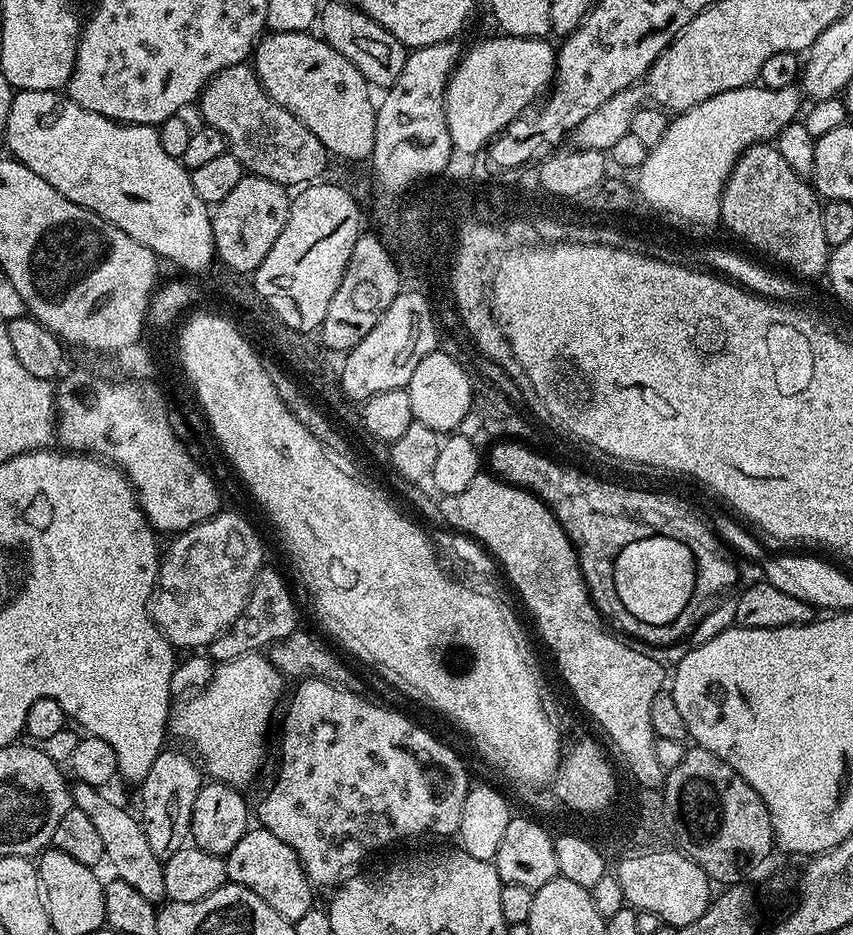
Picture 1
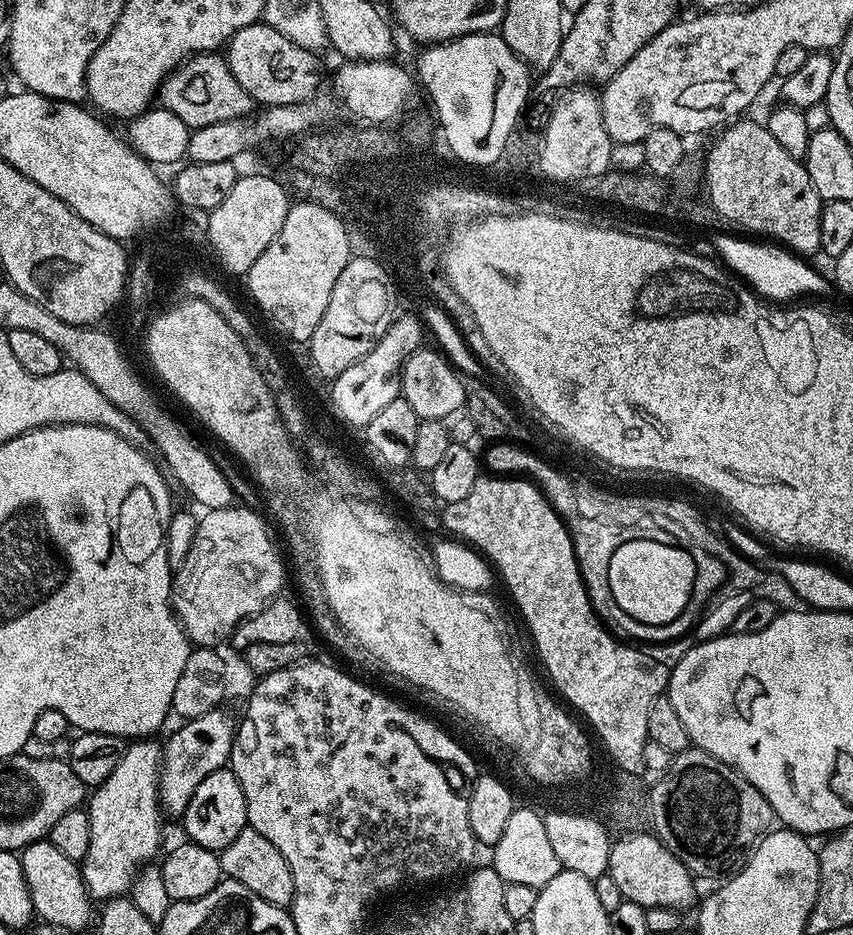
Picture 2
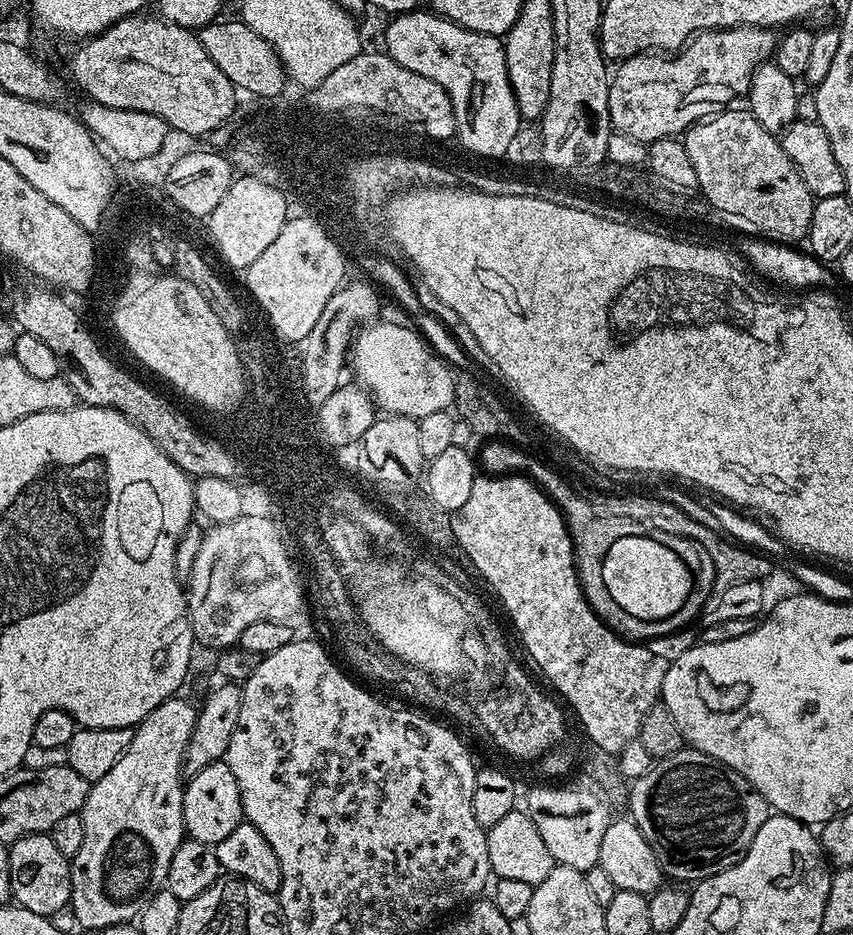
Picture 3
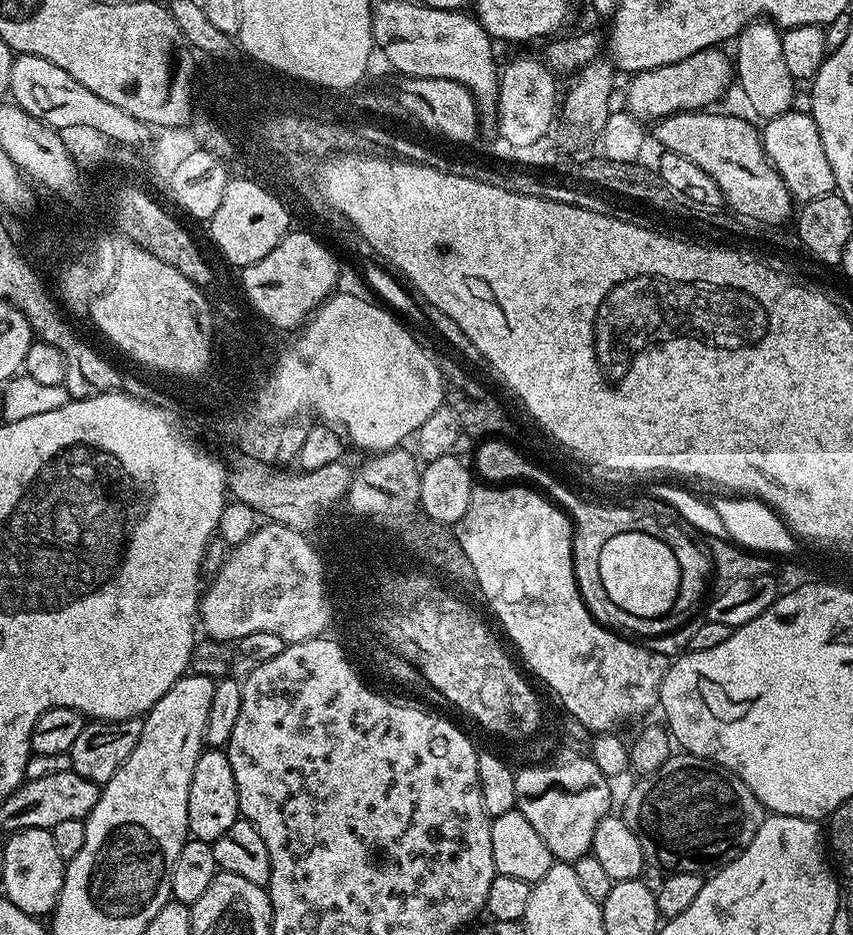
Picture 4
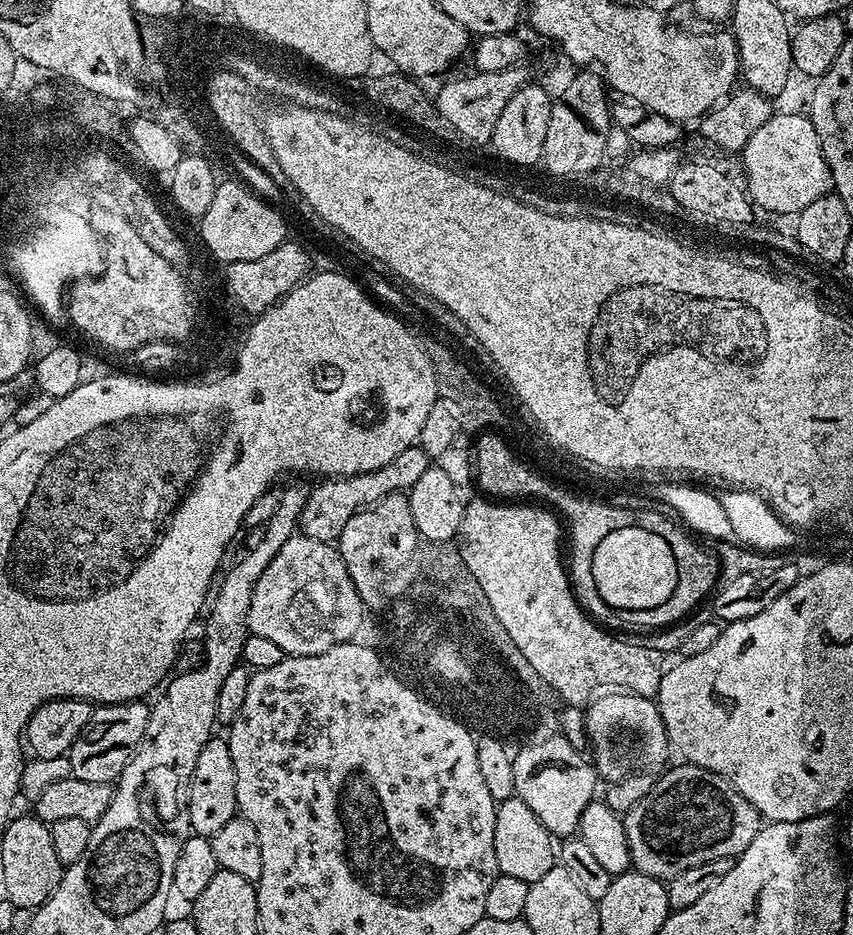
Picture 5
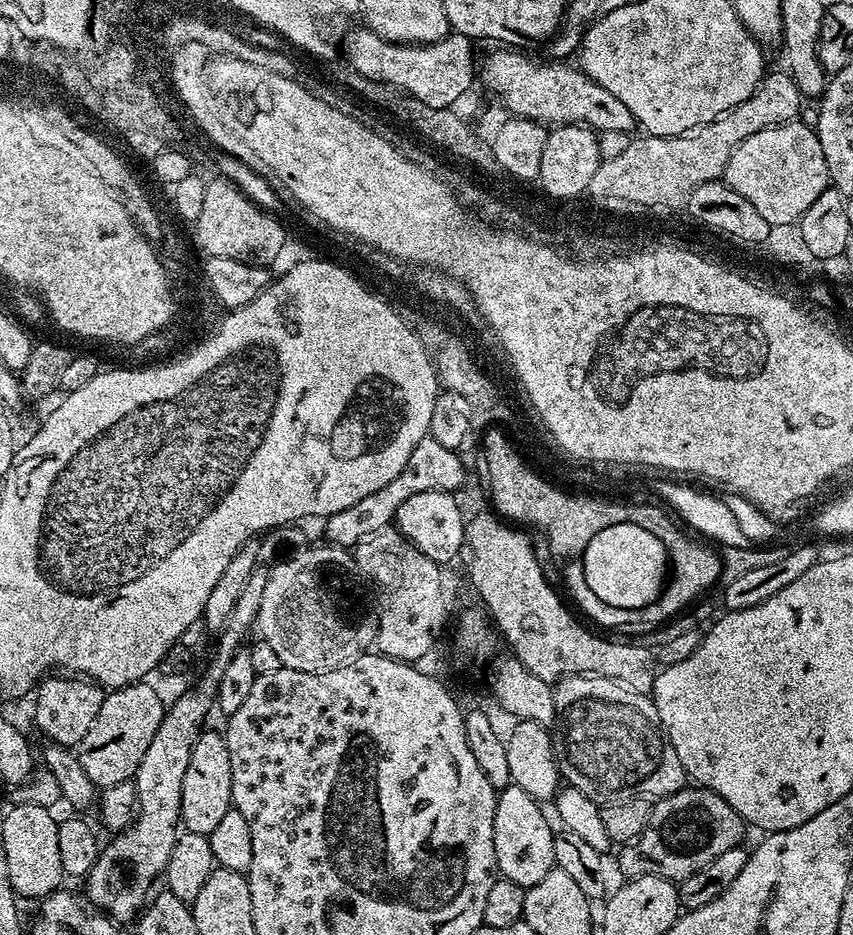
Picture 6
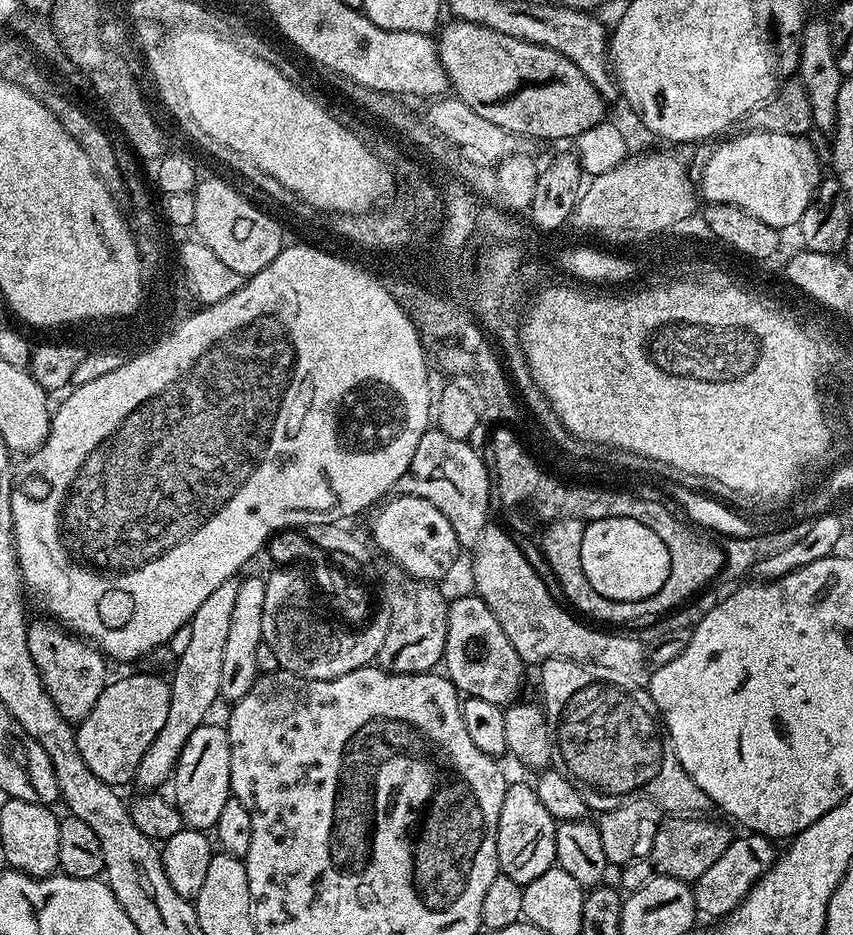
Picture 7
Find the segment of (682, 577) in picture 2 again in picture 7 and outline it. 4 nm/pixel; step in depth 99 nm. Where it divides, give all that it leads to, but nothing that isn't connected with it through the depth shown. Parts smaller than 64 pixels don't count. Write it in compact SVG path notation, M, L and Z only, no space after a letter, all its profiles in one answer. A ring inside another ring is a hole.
M602 518L585 523L582 534L584 580L606 598L634 602L657 594L670 572L670 551L647 526L634 518Z

